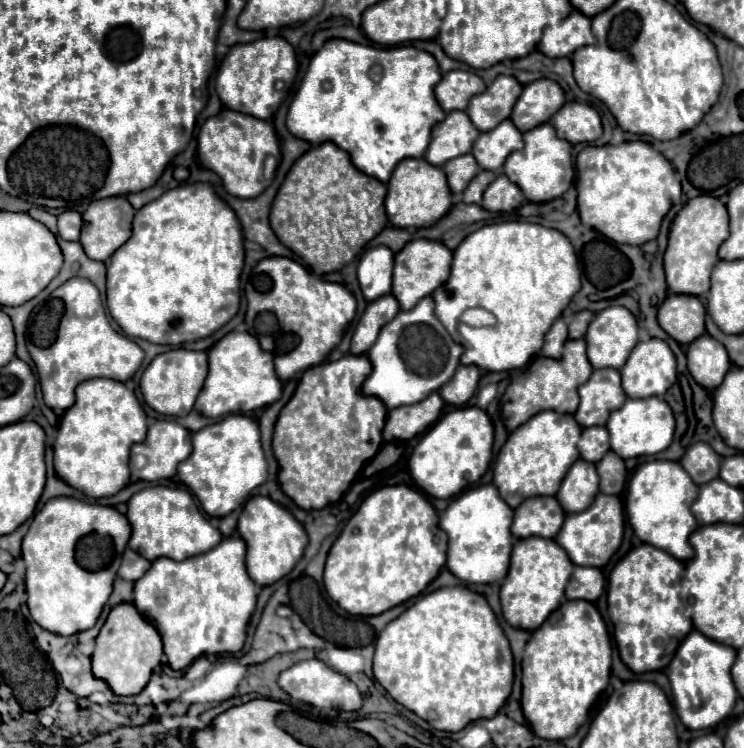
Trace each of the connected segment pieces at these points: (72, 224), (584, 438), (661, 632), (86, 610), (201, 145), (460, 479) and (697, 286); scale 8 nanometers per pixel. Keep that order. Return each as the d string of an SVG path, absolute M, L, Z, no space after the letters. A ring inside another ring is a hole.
M66 210L58 216L58 236L64 240L78 240L82 228L82 216L78 212Z
M604 426L584 428L582 436L578 440L578 450L580 450L580 458L584 458L586 462L596 464L610 450L608 430Z
M642 544L620 560L606 586L608 614L614 625L614 639L622 662L636 674L664 670L678 644L692 632L692 620L684 612L676 584L684 564L668 552Z
M64 496L48 500L44 508L36 512L22 542L28 608L36 624L58 636L72 636L92 628L112 594L112 584L128 538L130 522L116 508L86 504ZM102 568L106 568L106 572L94 572Z
M224 108L220 114L208 118L204 122L204 126L200 128L200 134L198 134L198 158L200 158L202 166L214 170L222 178L224 190L228 194L236 196L236 198L256 198L258 194L264 192L264 188L269 186L269 182L264 179L264 158L266 156L280 158L280 144L278 144L276 132L274 132L272 124L266 122L266 120L258 120L258 118L252 118L252 116L246 116L246 114Z
M466 406L442 416L418 442L410 460L409 473L416 487L435 499L450 499L474 482L488 470L493 459L494 428L484 410Z
M696 196L678 212L668 234L668 248L664 254L664 270L668 290L674 294L702 296L710 290L710 272L718 262L718 248L728 238L726 206L712 196Z

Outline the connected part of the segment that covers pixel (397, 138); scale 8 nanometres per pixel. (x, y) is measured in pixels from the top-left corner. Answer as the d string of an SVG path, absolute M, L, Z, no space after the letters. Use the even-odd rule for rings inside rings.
M334 38L328 40L312 58L306 76L290 104L286 126L296 136L310 144L334 142L338 148L346 150L352 158L352 164L380 182L388 182L396 164L404 158L422 158L428 142L432 140L432 126L440 124L446 114L436 102L434 86L440 82L442 74L438 62L432 54L418 50L414 46L396 46L396 48L376 48L362 46L350 40ZM372 66L382 68L382 78L374 82L368 78Z

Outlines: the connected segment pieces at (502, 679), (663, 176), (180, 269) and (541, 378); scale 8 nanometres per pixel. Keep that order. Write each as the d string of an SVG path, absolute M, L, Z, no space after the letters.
M440 588L414 602L402 616L392 620L376 638L374 678L404 708L418 714L436 730L458 732L466 724L492 718L504 706L514 684L514 660L508 640L496 622L486 598L464 588Z
M624 142L618 146L586 146L576 158L576 190L578 190L578 214L580 220L604 234L608 240L616 244L642 246L650 240L658 238L662 218L668 214L670 206L681 202L682 186L676 178L672 164L656 152L646 142Z
M206 182L180 184L180 186L164 192L154 202L142 206L136 212L132 238L124 246L120 246L120 250L116 250L116 254L112 254L112 258L108 262L108 292L106 292L108 310L110 310L112 318L118 322L118 326L124 330L124 334L132 336L132 338L144 338L152 344L168 344L168 346L180 346L186 340L202 340L202 338L214 334L218 328L222 328L228 320L232 320L236 316L236 312L240 308L240 272L242 272L242 266L244 266L242 228L240 228L240 222L238 222L234 210L222 198L218 198L214 188Z
M568 340L564 346L564 354L558 360L538 356L514 382L510 383L500 400L506 430L508 432L516 430L528 418L544 410L556 410L560 414L574 414L578 408L578 386L584 384L590 378L590 374L592 374L592 366L586 358L584 340Z

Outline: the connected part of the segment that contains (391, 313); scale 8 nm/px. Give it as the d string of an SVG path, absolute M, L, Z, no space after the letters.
M392 294L380 296L378 300L370 302L366 312L362 314L358 326L356 326L350 352L352 354L366 354L370 350L370 346L376 342L382 326L388 324L398 314L398 310L400 310L400 306Z

